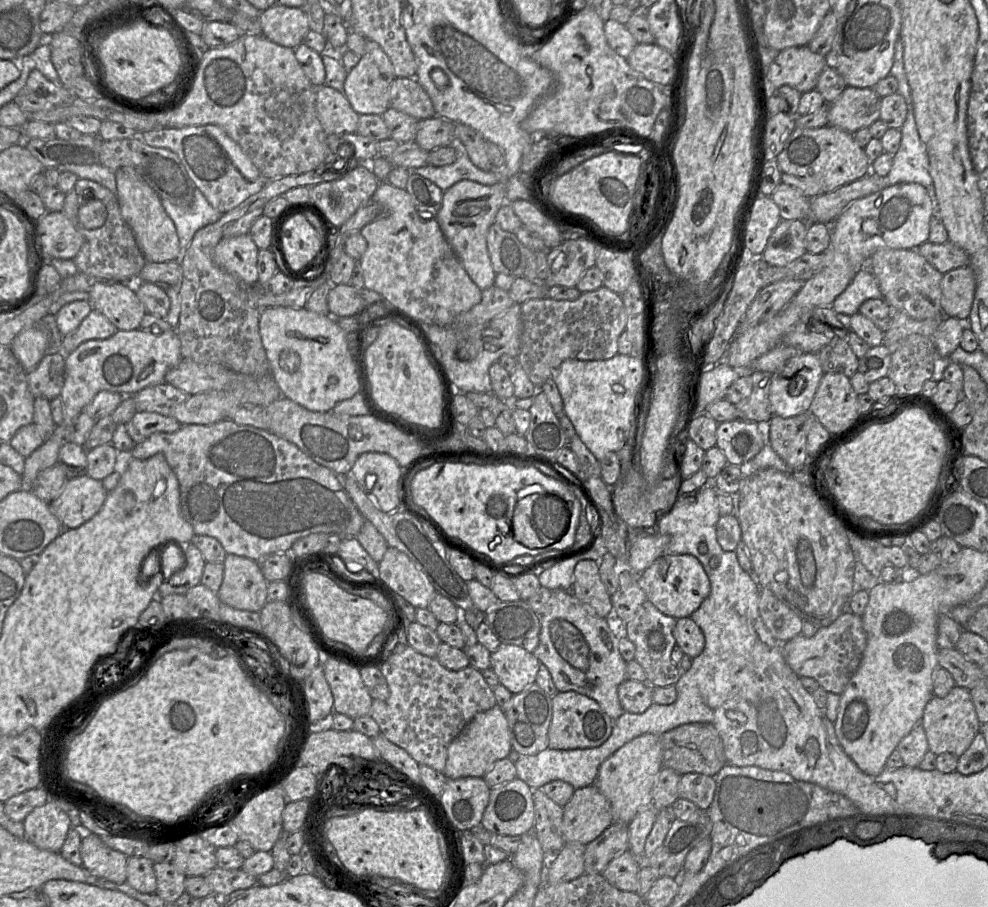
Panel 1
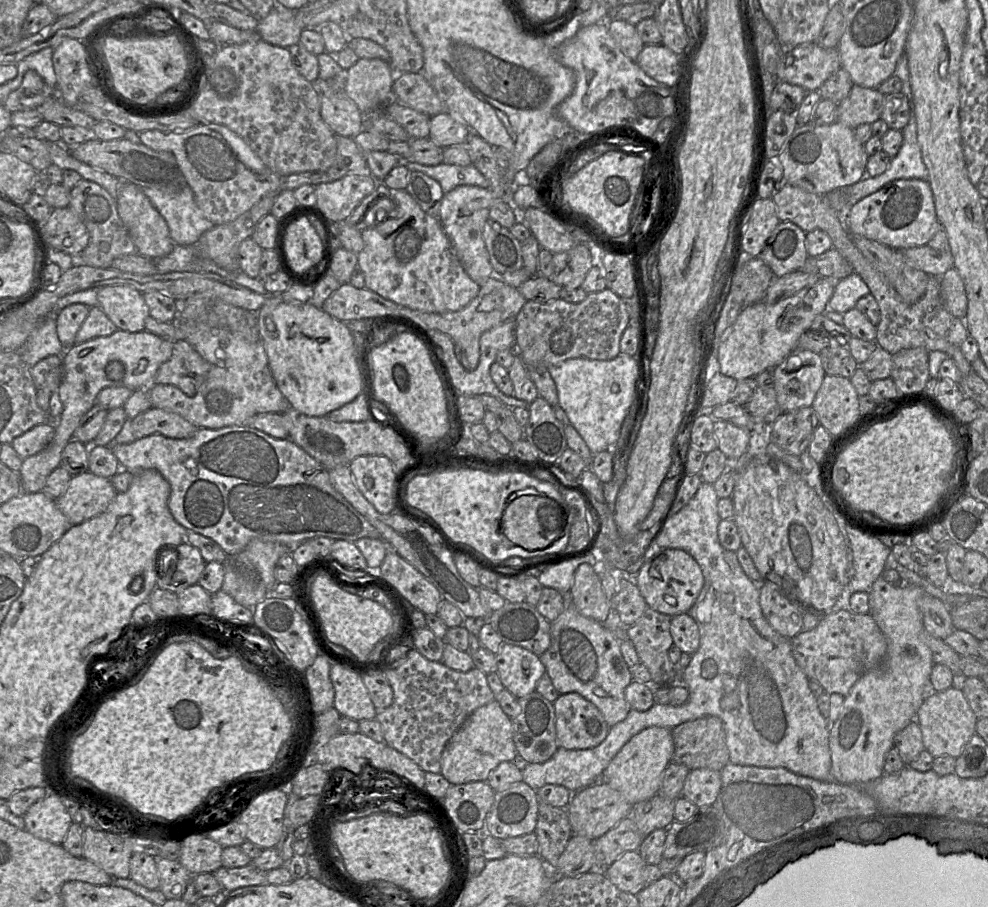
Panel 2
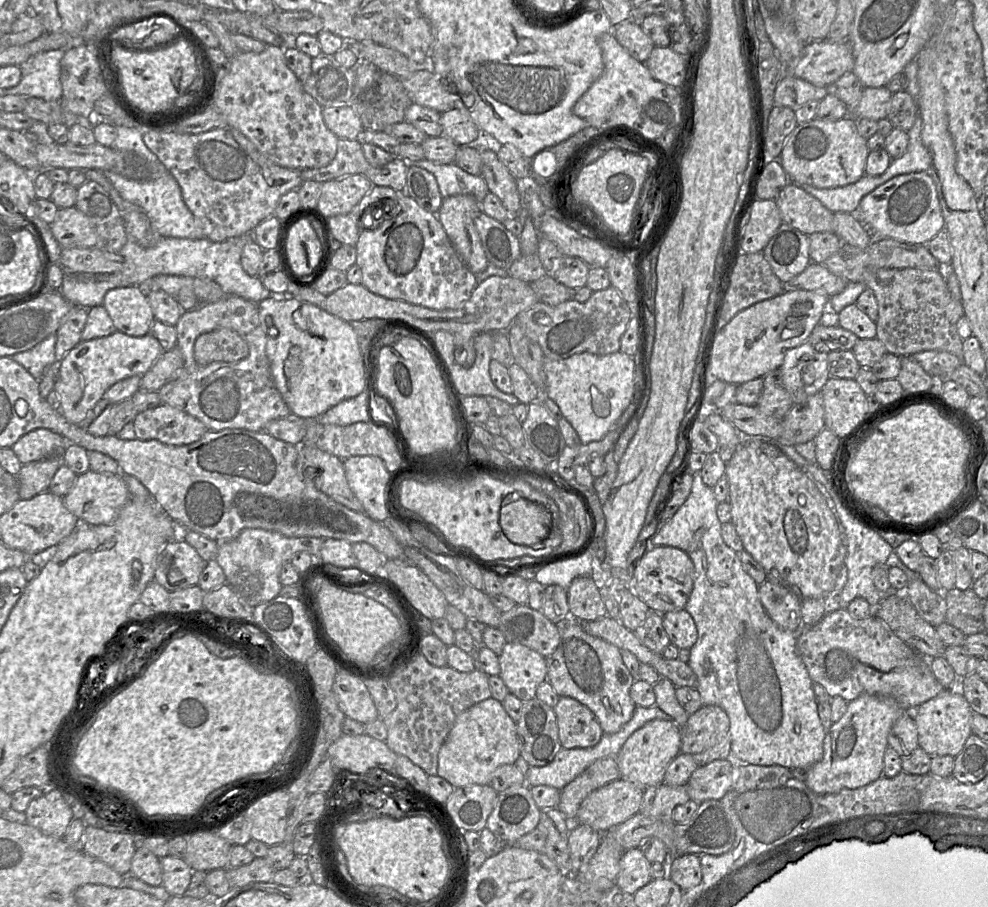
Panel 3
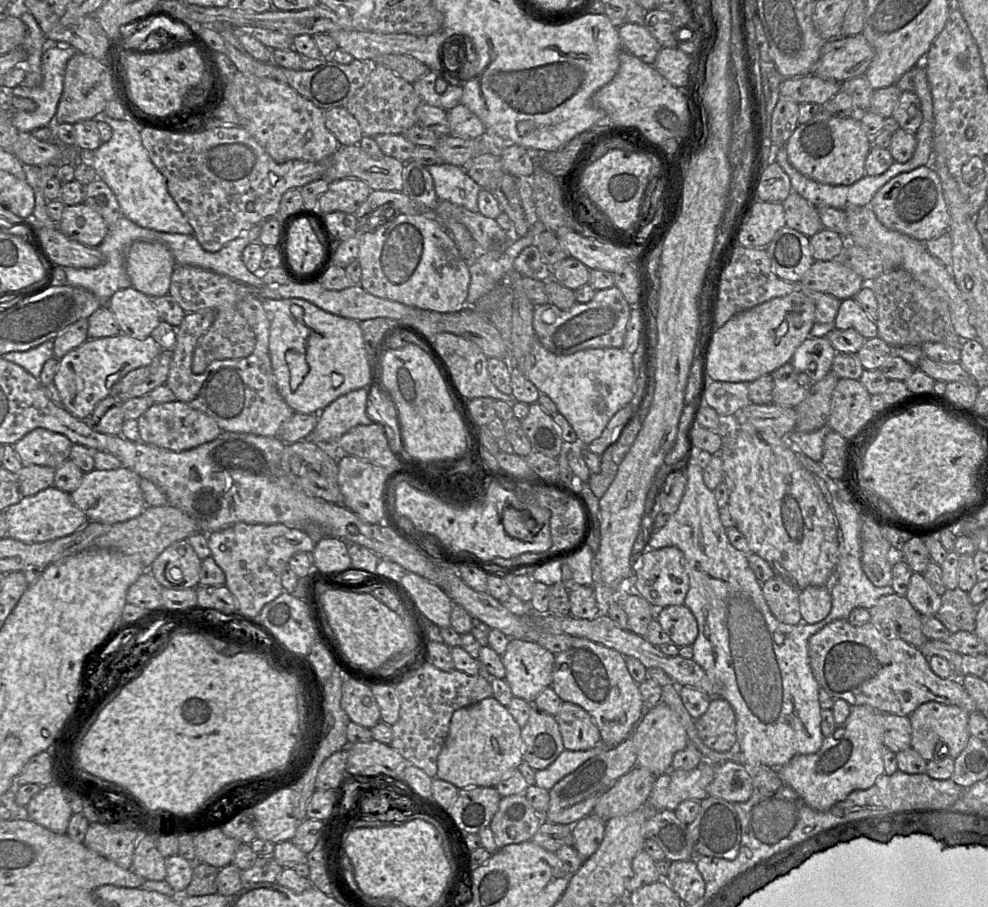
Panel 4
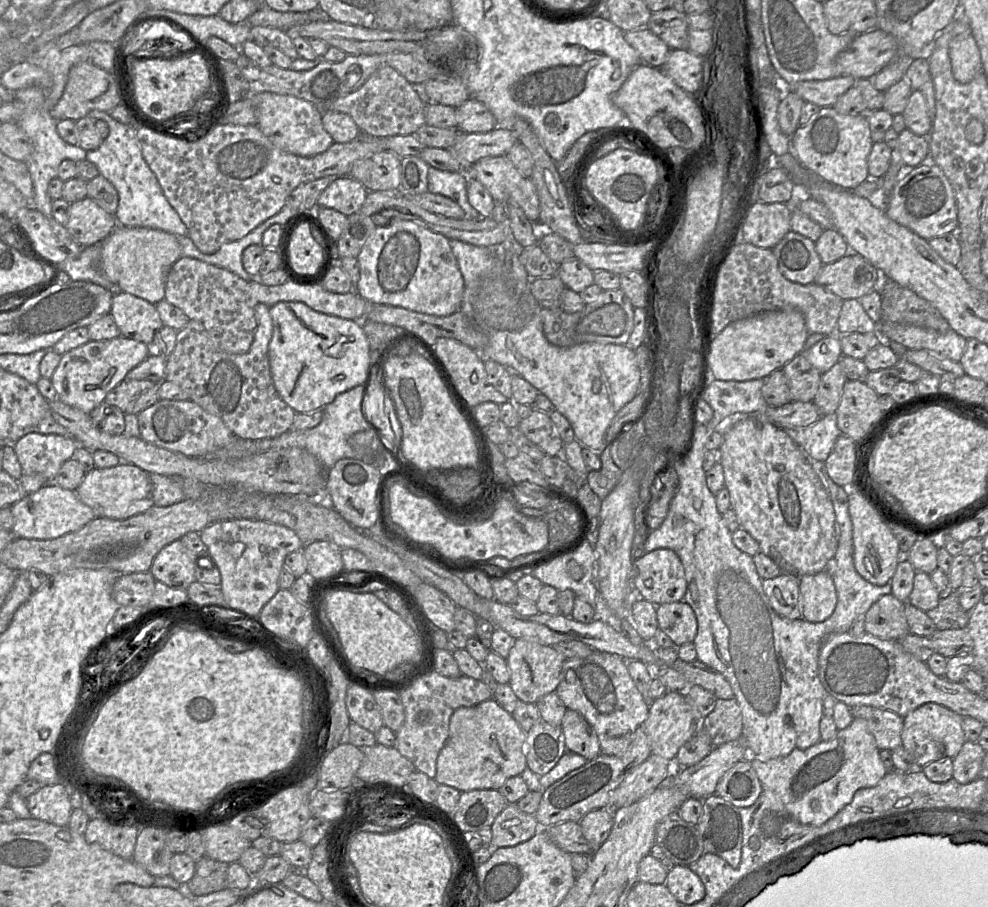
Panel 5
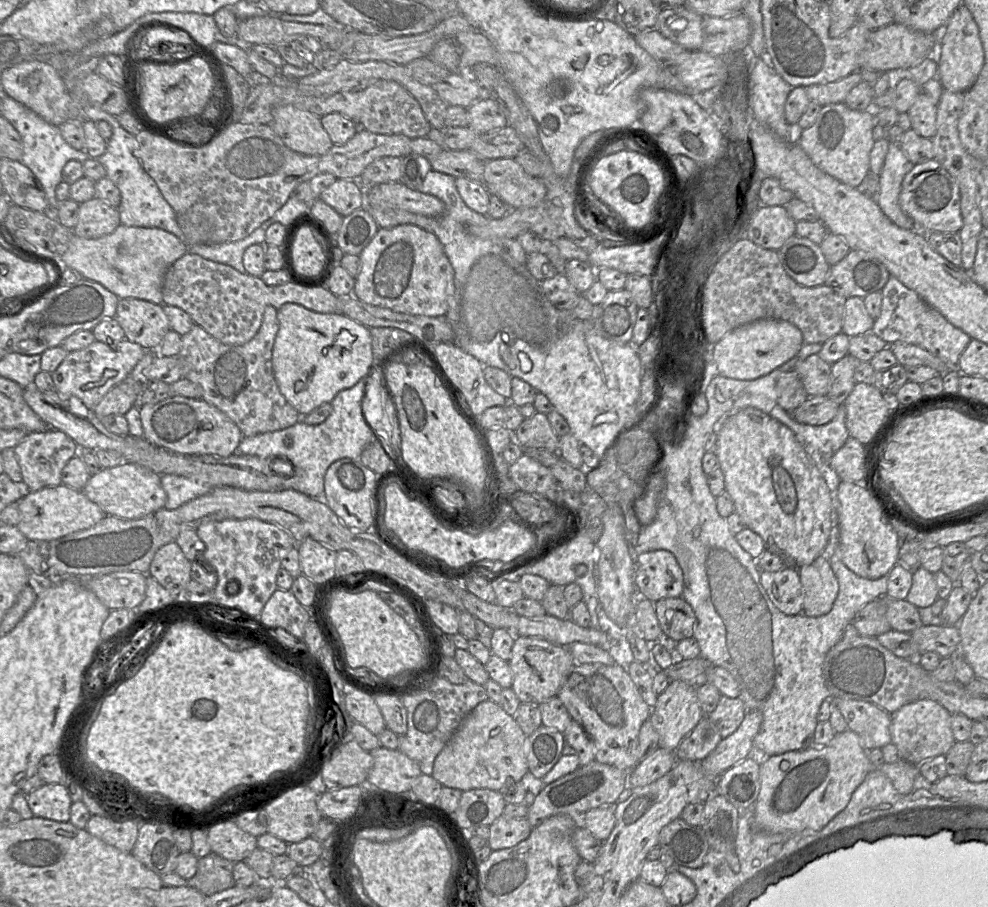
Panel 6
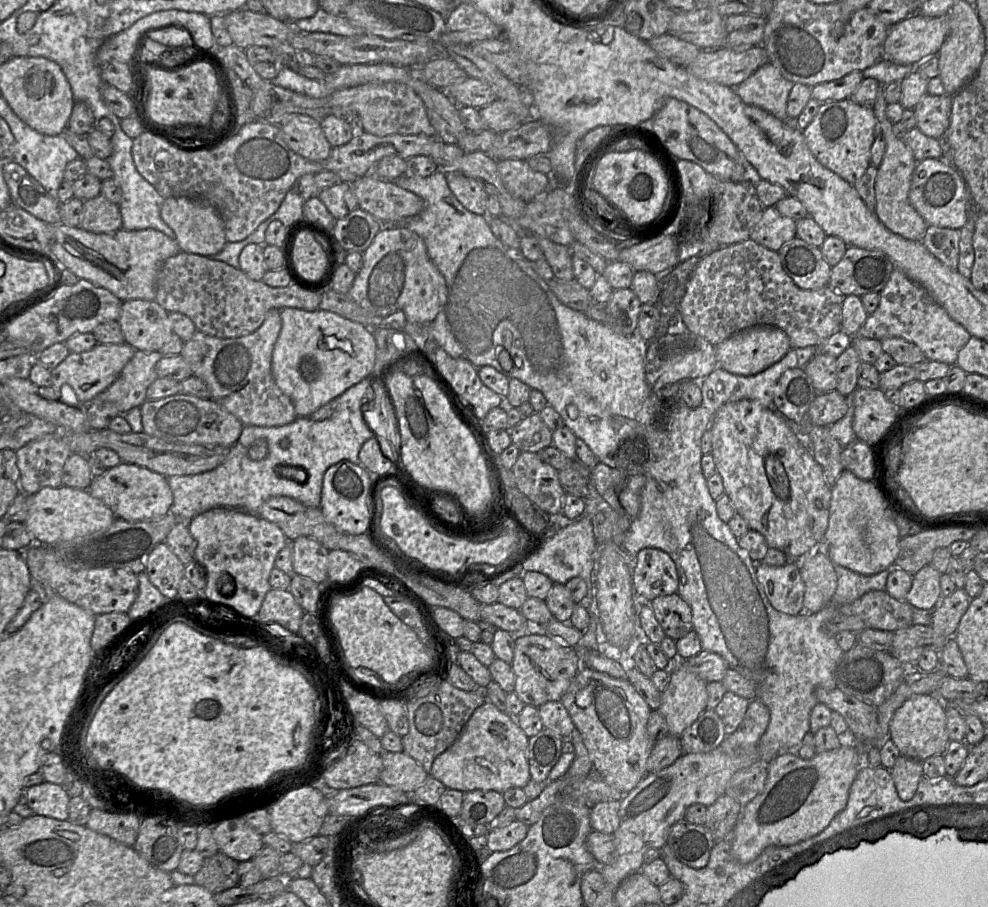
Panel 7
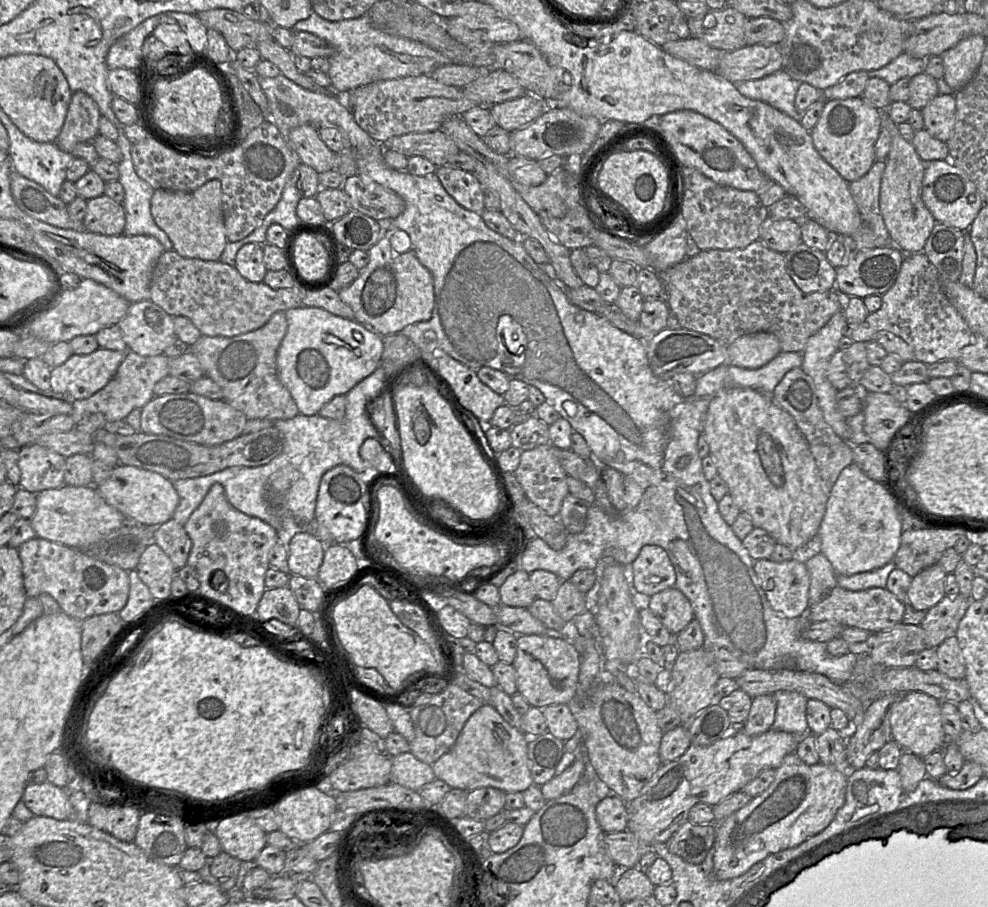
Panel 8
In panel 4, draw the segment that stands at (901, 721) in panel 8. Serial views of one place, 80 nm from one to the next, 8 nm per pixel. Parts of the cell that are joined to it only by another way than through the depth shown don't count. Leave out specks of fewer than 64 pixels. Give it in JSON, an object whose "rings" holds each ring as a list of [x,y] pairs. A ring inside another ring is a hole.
{"rings":[[[936,701],[921,704],[908,717],[912,727],[911,748],[927,762],[957,758],[966,747],[970,737],[968,729],[970,713],[957,706],[945,705]]]}

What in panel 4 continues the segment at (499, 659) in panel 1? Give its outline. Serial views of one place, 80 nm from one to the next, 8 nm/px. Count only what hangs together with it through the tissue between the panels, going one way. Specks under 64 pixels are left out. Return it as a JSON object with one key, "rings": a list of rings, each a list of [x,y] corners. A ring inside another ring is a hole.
{"rings":[[[510,638],[502,662],[505,668],[504,680],[508,683],[514,697],[533,704],[539,694],[552,684],[552,670],[555,655],[537,642]]]}

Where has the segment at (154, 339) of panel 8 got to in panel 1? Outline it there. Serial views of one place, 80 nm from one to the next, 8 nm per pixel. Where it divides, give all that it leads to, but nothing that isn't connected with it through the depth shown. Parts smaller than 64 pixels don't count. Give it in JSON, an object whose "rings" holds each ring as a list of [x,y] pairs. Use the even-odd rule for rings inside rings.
{"rings":[[[97,281],[88,290],[89,301],[118,330],[140,328],[146,309],[136,295],[135,284]]]}

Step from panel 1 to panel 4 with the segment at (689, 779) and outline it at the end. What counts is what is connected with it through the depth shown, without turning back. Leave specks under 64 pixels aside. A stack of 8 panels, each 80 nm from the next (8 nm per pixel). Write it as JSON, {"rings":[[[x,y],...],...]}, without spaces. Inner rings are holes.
{"rings":[[[729,760],[716,766],[714,779],[708,786],[708,796],[737,803],[749,800],[752,792],[752,778],[743,764]]]}

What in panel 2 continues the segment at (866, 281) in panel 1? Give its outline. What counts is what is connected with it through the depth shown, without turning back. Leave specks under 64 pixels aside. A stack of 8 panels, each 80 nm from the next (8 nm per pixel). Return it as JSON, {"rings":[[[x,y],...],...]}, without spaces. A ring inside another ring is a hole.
{"rings":[[[855,272],[839,280],[828,302],[828,310],[844,314],[855,307],[857,301],[870,293],[867,284]]]}

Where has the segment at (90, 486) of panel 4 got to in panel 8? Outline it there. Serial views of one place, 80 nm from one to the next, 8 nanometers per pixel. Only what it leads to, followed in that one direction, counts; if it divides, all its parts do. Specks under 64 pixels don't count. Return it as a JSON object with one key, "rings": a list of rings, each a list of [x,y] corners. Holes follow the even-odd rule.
{"rings":[[[118,464],[108,479],[94,486],[108,504],[125,516],[126,521],[143,526],[159,526],[168,521],[179,504],[179,496],[171,480],[135,466]]]}

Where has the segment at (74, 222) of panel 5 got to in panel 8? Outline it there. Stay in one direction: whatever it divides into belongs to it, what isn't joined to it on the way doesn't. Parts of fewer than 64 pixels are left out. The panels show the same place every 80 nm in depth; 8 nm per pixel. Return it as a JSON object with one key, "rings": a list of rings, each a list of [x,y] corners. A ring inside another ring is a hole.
{"rings":[[[103,194],[87,200],[87,209],[82,229],[105,236],[123,234],[126,224],[122,203],[114,201]]]}

